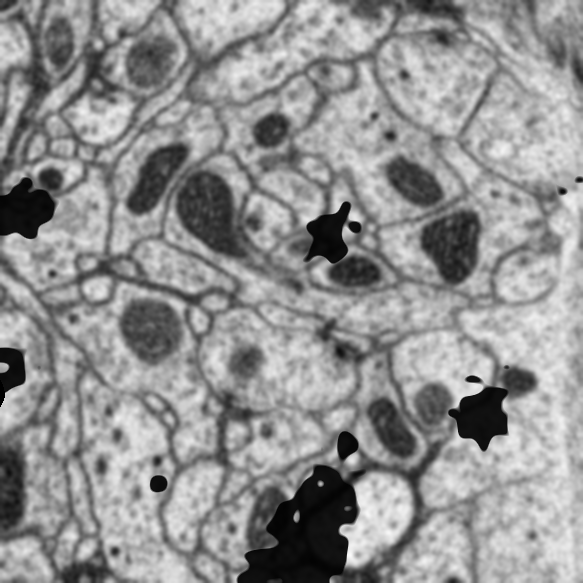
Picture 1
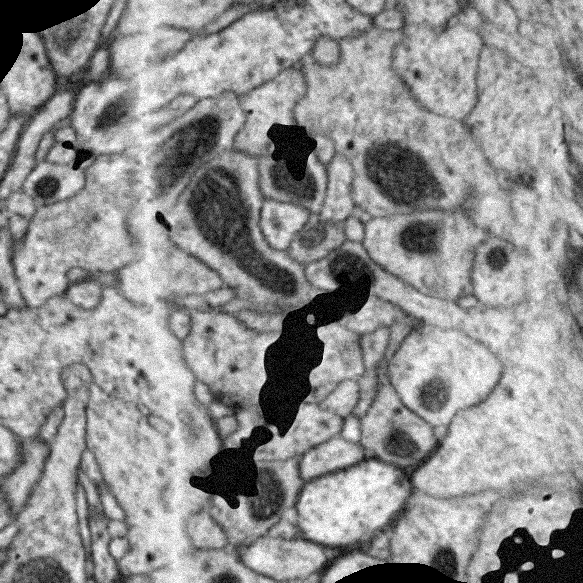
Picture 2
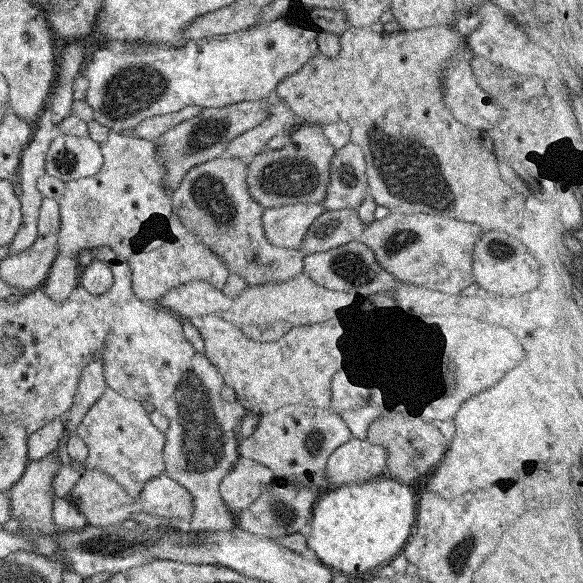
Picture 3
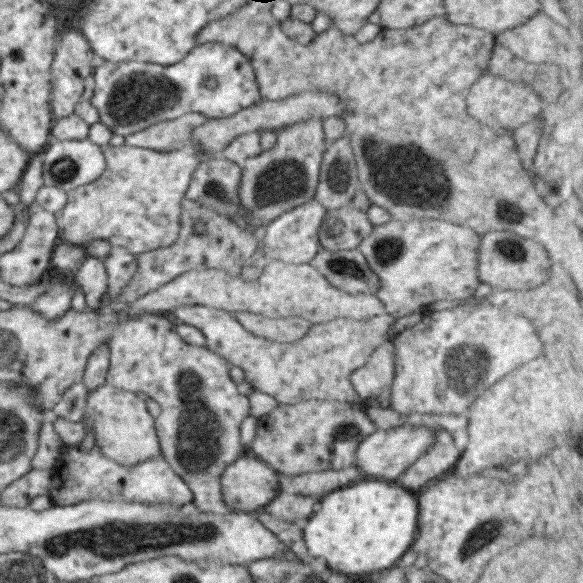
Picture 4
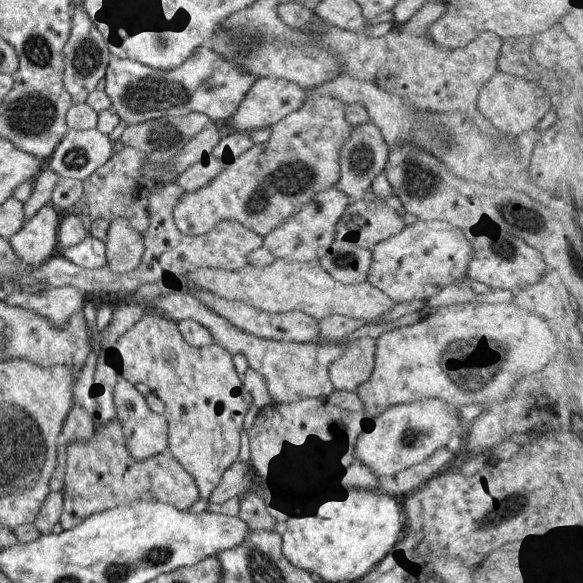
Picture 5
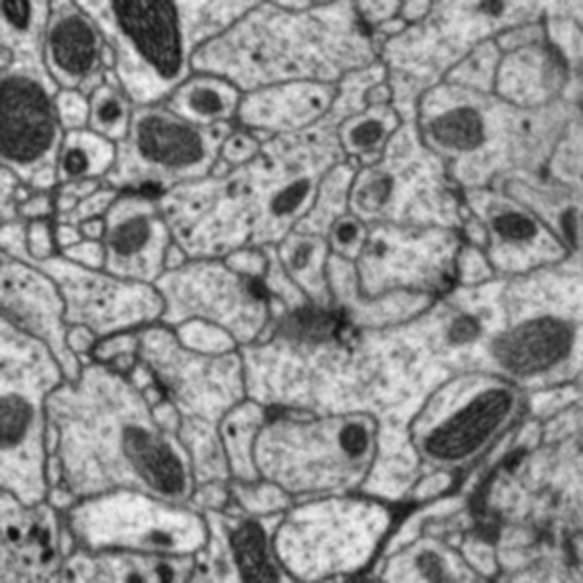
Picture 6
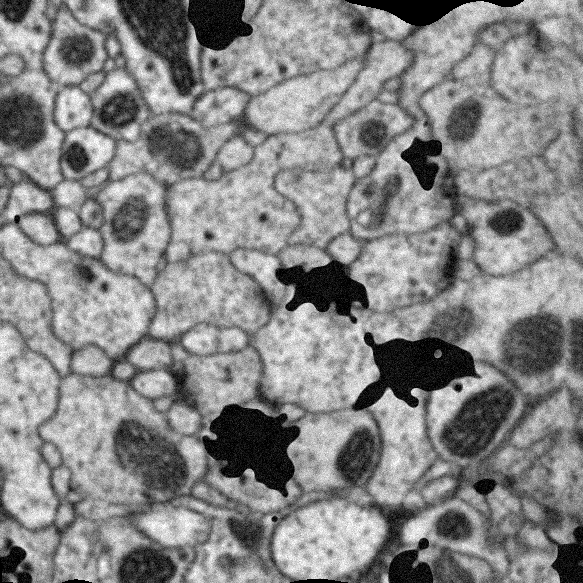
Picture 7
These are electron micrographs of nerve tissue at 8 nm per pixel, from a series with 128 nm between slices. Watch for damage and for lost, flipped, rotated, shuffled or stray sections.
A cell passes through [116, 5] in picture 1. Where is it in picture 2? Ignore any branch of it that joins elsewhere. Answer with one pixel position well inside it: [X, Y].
[192, 6]

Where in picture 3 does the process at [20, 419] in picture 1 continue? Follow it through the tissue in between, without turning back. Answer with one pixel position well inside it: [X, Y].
[25, 362]

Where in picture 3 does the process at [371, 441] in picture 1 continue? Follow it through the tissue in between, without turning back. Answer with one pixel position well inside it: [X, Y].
[411, 444]

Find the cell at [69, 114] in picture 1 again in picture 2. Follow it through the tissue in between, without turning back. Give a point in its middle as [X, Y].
[111, 116]

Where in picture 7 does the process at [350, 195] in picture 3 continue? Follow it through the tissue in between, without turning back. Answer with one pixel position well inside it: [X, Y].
[362, 134]

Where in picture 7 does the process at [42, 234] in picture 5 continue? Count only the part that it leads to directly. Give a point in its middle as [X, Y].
[37, 227]

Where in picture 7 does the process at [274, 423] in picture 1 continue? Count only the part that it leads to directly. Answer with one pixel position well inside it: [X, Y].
[320, 452]

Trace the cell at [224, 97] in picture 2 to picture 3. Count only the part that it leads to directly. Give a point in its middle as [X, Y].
[205, 137]

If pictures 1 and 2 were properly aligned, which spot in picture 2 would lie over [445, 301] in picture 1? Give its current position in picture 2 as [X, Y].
[430, 303]

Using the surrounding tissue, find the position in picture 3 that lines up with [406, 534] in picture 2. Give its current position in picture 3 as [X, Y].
[417, 553]

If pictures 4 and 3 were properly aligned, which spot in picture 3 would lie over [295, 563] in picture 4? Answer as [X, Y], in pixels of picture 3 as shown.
[292, 565]

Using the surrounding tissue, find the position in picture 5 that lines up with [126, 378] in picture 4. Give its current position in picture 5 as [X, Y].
[129, 375]

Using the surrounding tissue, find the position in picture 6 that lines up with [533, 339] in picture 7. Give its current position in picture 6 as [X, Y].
[554, 332]

